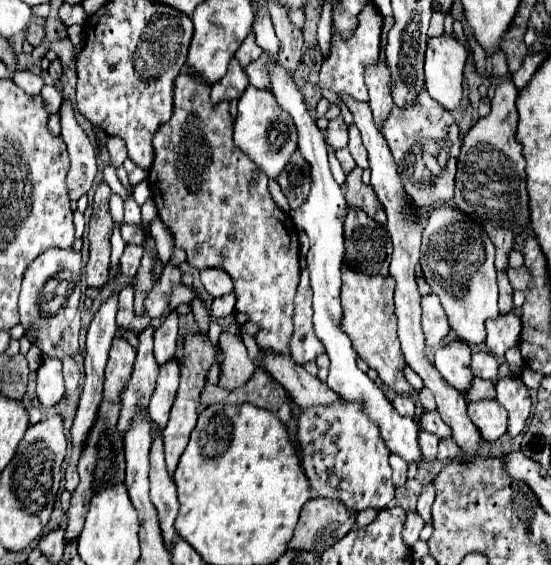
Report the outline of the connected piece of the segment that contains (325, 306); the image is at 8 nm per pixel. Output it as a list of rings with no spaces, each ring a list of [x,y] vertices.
[[[279,64],[273,66],[271,82],[273,82],[273,94],[279,102],[279,106],[283,106],[283,110],[287,110],[291,114],[291,118],[297,126],[299,150],[307,158],[307,162],[311,162],[311,194],[309,194],[307,202],[303,206],[299,206],[297,210],[291,210],[289,216],[299,230],[307,232],[309,242],[311,242],[311,248],[307,254],[307,266],[311,272],[311,290],[313,290],[313,326],[315,326],[317,338],[325,346],[327,356],[331,358],[327,386],[349,402],[361,402],[365,416],[379,426],[381,438],[383,438],[387,448],[391,450],[391,454],[397,454],[407,462],[419,464],[421,462],[421,450],[417,444],[419,428],[417,428],[415,420],[397,414],[397,410],[393,408],[393,404],[385,396],[385,392],[373,380],[369,380],[369,376],[365,372],[361,372],[357,368],[357,364],[355,364],[357,352],[351,344],[351,338],[341,328],[341,320],[343,320],[341,262],[343,262],[343,252],[345,252],[343,218],[347,214],[347,202],[345,202],[345,196],[343,196],[339,184],[331,176],[329,162],[327,162],[327,144],[323,140],[321,130],[315,126],[313,118],[309,116],[305,102],[303,102],[303,96],[297,90],[293,78]]]

